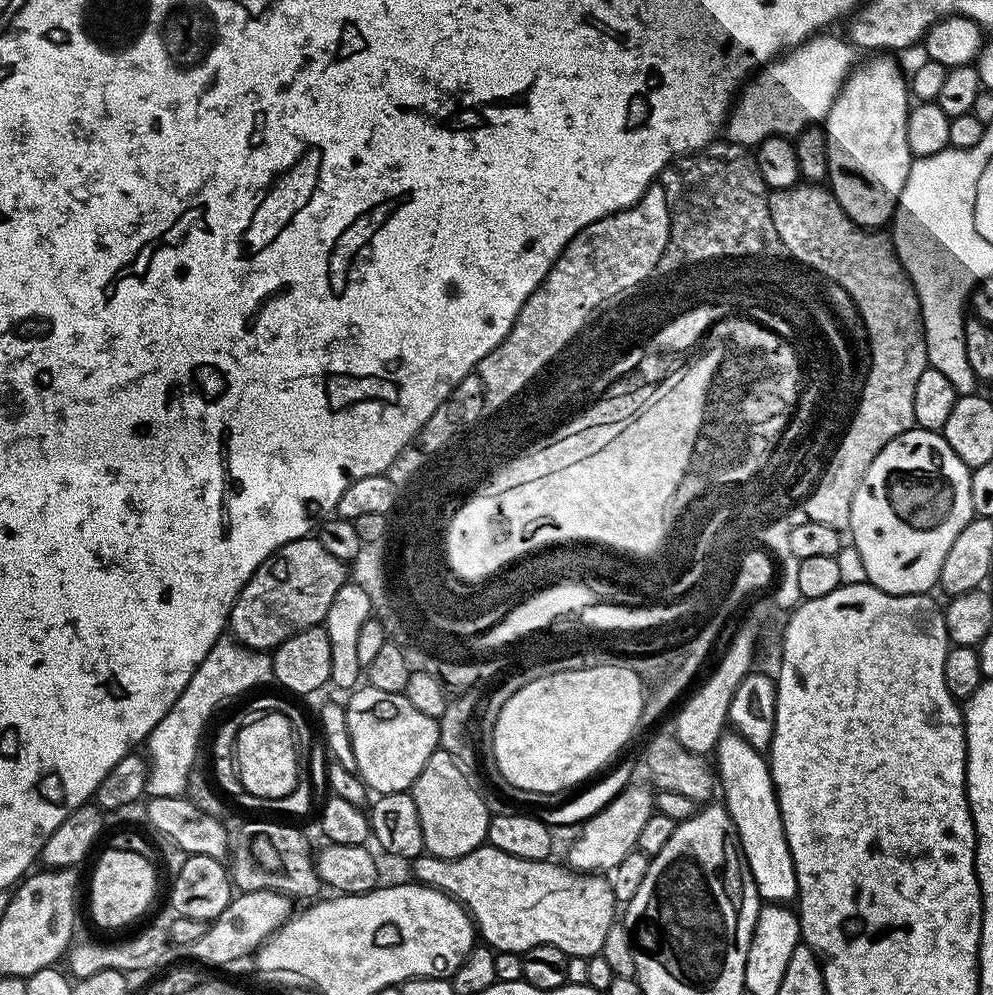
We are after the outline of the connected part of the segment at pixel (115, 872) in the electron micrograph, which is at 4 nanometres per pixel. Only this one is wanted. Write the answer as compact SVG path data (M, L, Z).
M126 846L112 848L97 858L92 872L92 920L98 927L124 928L151 906L156 896L156 868L148 858Z

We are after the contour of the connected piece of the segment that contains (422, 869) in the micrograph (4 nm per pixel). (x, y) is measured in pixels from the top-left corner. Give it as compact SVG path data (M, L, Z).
M485 843L470 854L453 860L443 860L437 856L417 856L411 861L410 868L415 883L425 884L428 888L438 888L453 896L463 904L472 923L476 925L479 939L496 952L519 952L523 954L534 946L554 946L570 956L598 956L603 953L606 934L610 934L612 925L618 920L618 905L612 887L600 874L577 872L563 863L555 864L555 859L527 860L514 858L506 850L498 850L492 844Z

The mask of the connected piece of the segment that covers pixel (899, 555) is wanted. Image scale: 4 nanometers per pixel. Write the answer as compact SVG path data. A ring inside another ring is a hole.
M913 426L909 432L898 434L898 438L894 438L882 449L878 458L874 458L874 462L870 462L870 470L866 470L866 474L862 474L862 482L858 482L858 490L854 490L854 502L850 502L850 526L847 531L852 535L850 544L856 547L858 554L861 555L867 583L886 594L895 596L919 596L931 593L933 591L931 588L937 587L942 562L946 562L946 553L950 550L950 545L954 543L954 538L958 538L958 534L962 534L962 526L966 526L966 522L970 522L974 515L970 506L971 477L972 473L969 468L964 465L962 458L958 458L958 454L954 454L954 450L950 450L946 438L940 432L931 432L925 428Z

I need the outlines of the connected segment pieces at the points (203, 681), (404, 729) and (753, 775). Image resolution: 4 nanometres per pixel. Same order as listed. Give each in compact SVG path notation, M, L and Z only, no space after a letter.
M234 638L217 640L210 654L206 654L206 658L202 658L202 662L194 670L190 682L184 687L172 709L148 735L148 781L144 787L145 793L148 796L185 795L190 774L197 767L196 751L200 748L200 735L203 734L212 711L231 696L240 696L251 688L272 683L272 657L269 653L251 651Z
M360 686L349 696L352 697L346 700L348 733L360 779L376 794L409 791L430 754L437 751L440 743L437 717L422 714L403 692L389 694L387 690Z
M725 731L714 749L714 771L722 796L724 792L722 803L736 827L744 861L754 878L761 901L783 906L795 901L798 889L794 858L786 842L782 814L776 801L776 787L765 753L754 750L754 746L750 746L750 742L742 739L737 732Z

